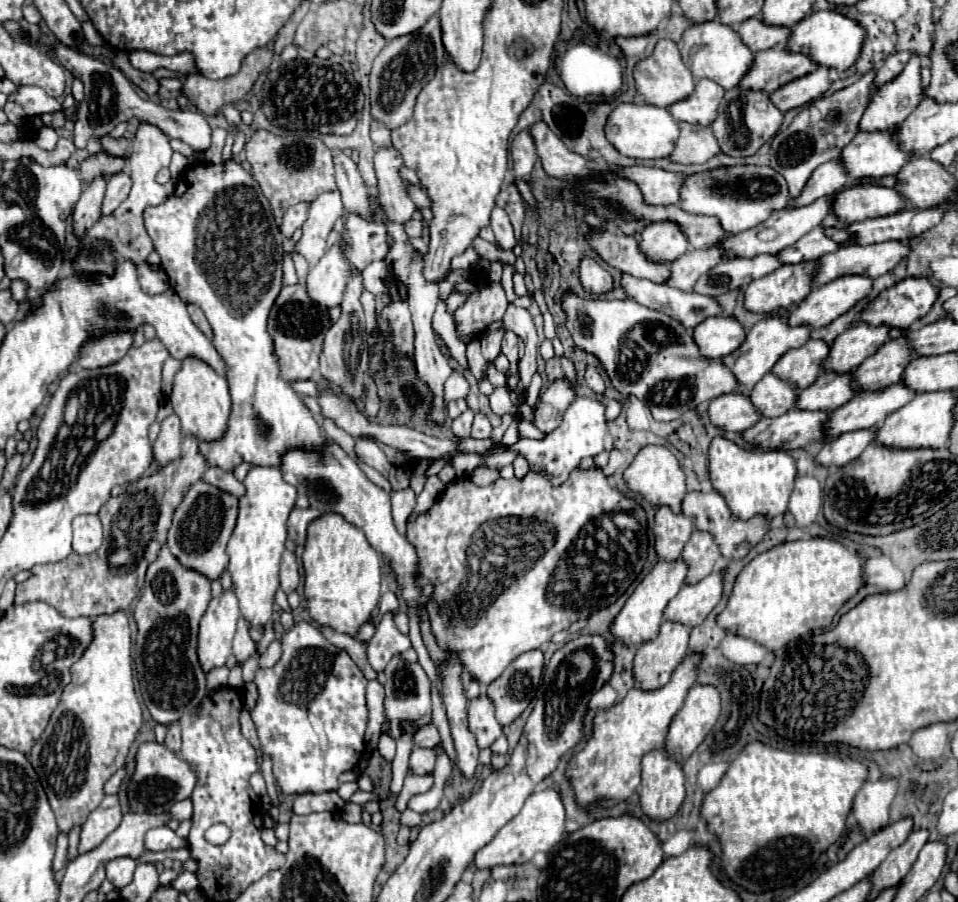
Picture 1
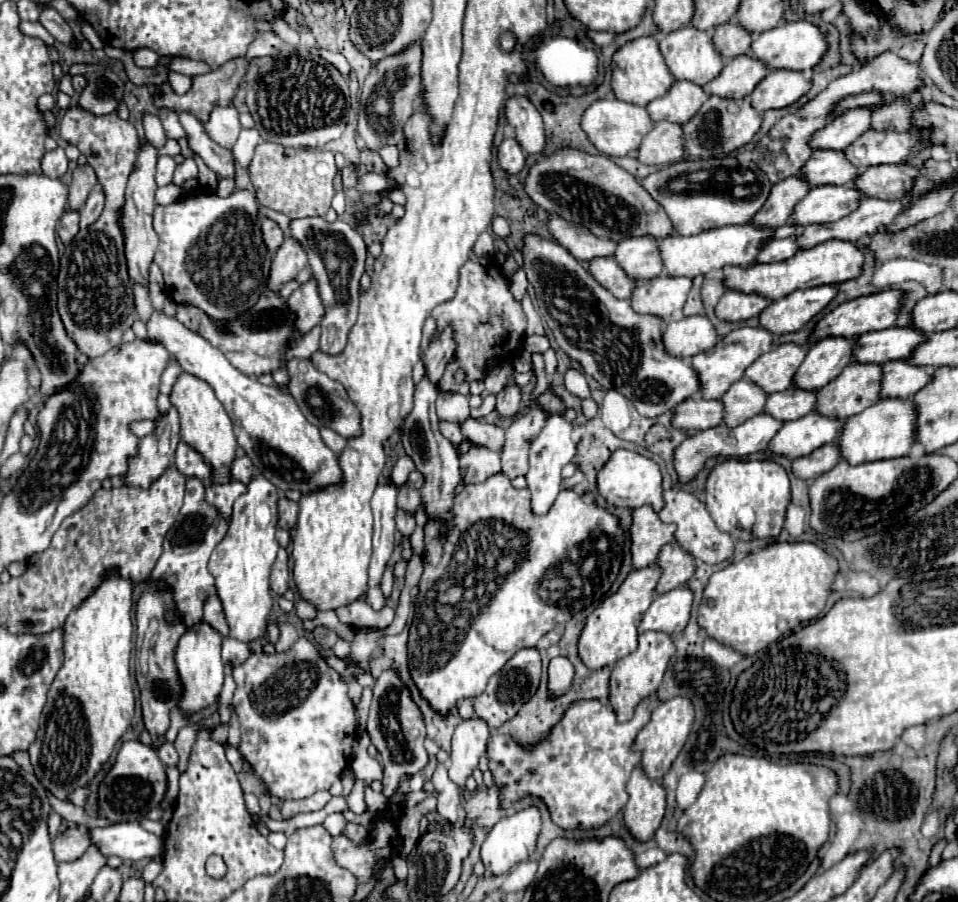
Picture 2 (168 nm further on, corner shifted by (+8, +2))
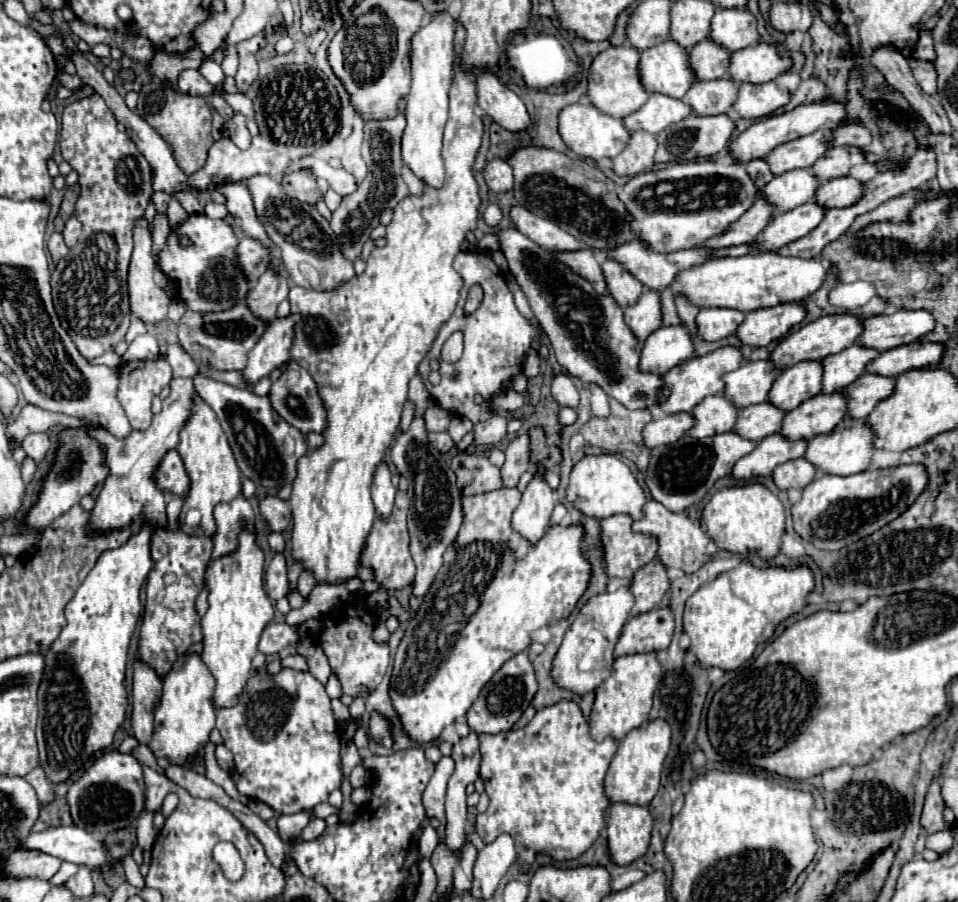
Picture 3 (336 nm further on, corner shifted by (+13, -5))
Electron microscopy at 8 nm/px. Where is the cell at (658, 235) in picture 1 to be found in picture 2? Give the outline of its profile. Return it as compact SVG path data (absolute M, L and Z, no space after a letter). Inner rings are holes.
M631 237L617 243L613 253L619 267L637 281L655 279L663 271L663 261L659 261L657 239L653 237Z

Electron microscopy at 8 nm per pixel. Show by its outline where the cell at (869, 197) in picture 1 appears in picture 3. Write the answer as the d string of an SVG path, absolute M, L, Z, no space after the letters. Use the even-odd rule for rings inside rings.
M806 202L790 212L776 214L774 220L762 230L758 240L754 240L754 252L778 250L814 230L824 218L824 208L818 202Z

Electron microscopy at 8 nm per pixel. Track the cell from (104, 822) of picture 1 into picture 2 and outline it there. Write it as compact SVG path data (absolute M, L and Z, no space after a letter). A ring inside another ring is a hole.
M67 829L67 831L59 833L57 837L53 837L51 845L53 845L53 855L55 855L57 863L59 861L75 861L89 847L87 831L85 829Z

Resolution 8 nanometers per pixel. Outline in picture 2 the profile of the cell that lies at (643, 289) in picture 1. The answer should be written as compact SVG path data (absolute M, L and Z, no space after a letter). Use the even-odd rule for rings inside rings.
M595 257L589 261L589 271L599 285L619 299L629 299L637 281L629 279L613 257Z

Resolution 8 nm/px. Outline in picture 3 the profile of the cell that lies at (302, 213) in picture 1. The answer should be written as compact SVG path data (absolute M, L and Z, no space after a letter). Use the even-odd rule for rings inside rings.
M244 236L240 240L236 254L238 254L236 260L250 282L256 282L272 262L272 248L264 246L262 242L258 242L250 236Z

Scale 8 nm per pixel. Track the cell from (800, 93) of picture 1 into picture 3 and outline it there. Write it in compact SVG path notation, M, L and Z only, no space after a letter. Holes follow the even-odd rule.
M776 82L740 84L738 100L734 102L734 110L742 118L762 118L786 106L788 100L790 100L790 92L780 90Z

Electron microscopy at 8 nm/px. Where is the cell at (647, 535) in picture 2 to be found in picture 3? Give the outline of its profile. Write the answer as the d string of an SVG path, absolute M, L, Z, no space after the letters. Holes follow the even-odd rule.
M614 514L600 522L608 576L632 578L638 568L644 568L656 558L658 540L650 534L634 532L632 524L634 520L626 514Z

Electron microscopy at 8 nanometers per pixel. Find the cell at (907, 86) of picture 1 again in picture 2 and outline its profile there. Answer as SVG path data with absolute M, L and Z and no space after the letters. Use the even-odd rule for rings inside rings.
M851 109L843 113L841 117L835 117L825 127L817 129L811 135L809 147L811 149L835 149L843 151L855 137L863 135L869 129L871 123L871 111L869 109Z

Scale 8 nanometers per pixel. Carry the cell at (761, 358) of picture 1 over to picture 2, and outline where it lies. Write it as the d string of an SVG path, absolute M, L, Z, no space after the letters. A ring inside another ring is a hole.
M739 327L735 331L731 331L727 337L723 337L713 349L697 353L695 357L691 357L691 367L695 369L697 377L701 379L701 397L707 399L719 399L729 387L731 383L739 381L747 369L747 365L751 365L757 357L761 357L763 353L767 353L773 347L773 335L761 327Z

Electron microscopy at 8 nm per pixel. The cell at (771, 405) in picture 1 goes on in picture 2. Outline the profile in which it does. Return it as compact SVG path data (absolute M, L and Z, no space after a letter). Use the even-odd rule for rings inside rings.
M747 379L737 381L719 399L723 403L723 425L733 429L741 425L745 419L751 419L763 413L765 399L767 395L763 393L763 389L759 389L757 385L751 385L751 381Z

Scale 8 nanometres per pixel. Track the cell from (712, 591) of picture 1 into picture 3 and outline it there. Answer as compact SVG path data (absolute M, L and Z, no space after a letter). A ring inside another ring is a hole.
M666 606L632 616L622 630L614 656L664 650L674 636L674 614Z

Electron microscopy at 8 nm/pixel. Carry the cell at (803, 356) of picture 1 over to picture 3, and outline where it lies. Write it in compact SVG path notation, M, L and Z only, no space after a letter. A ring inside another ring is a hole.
M772 360L746 362L744 366L736 368L734 372L728 372L724 376L724 382L726 382L724 394L738 408L766 402L772 382L780 376L780 372L782 370L776 368Z

